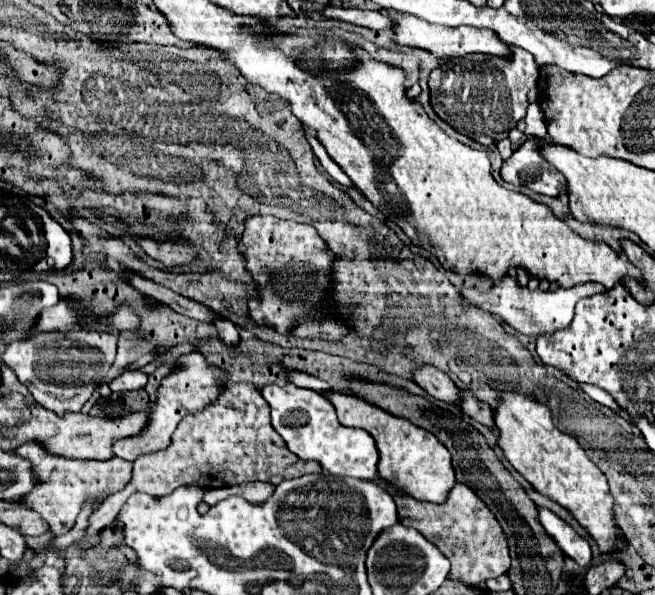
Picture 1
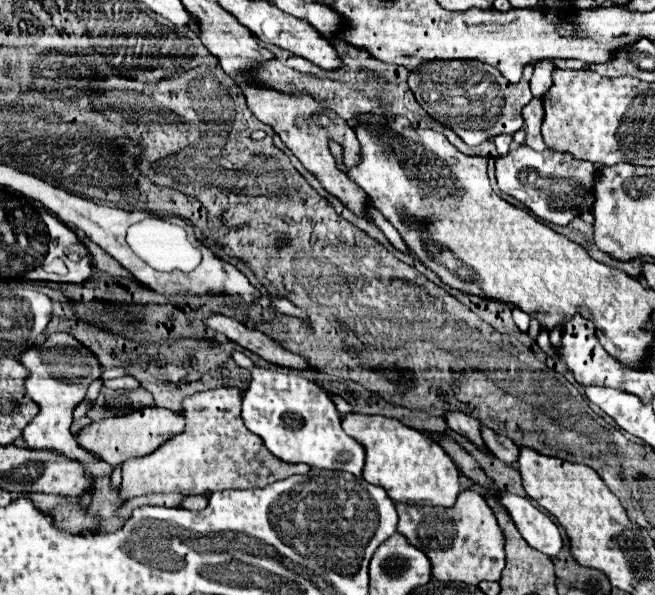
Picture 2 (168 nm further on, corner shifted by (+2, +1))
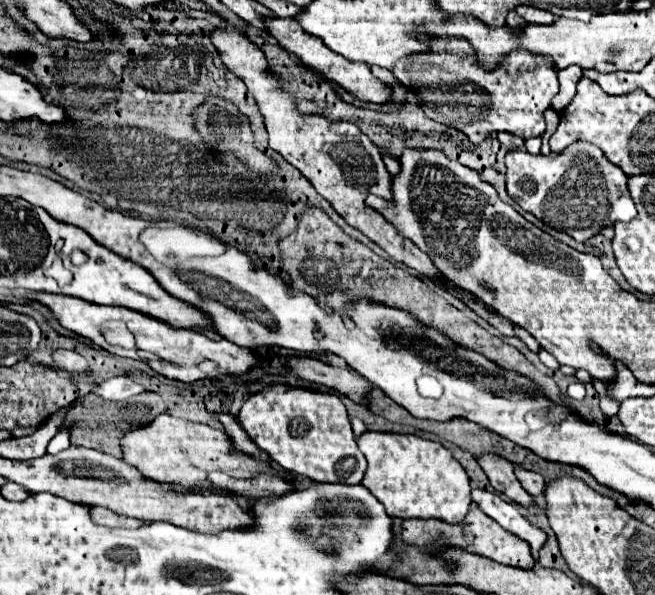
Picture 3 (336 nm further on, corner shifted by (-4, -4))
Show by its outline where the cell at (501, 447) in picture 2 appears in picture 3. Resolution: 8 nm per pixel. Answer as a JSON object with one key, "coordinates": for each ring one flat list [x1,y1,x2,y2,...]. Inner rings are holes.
{"coordinates":[[516,463,516,465,514,465,514,475,518,477,520,485,522,485,530,495,534,495,534,497,542,495,542,491,544,491,544,477,542,477,540,473,522,469,522,467]]}

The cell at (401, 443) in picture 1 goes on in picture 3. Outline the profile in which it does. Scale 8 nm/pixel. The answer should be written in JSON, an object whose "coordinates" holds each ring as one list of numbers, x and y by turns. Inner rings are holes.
{"coordinates":[[366,431,356,443,368,459,362,485,378,497,390,517,434,517,448,523,460,523,466,517,472,501,470,479,442,443,386,431]]}

